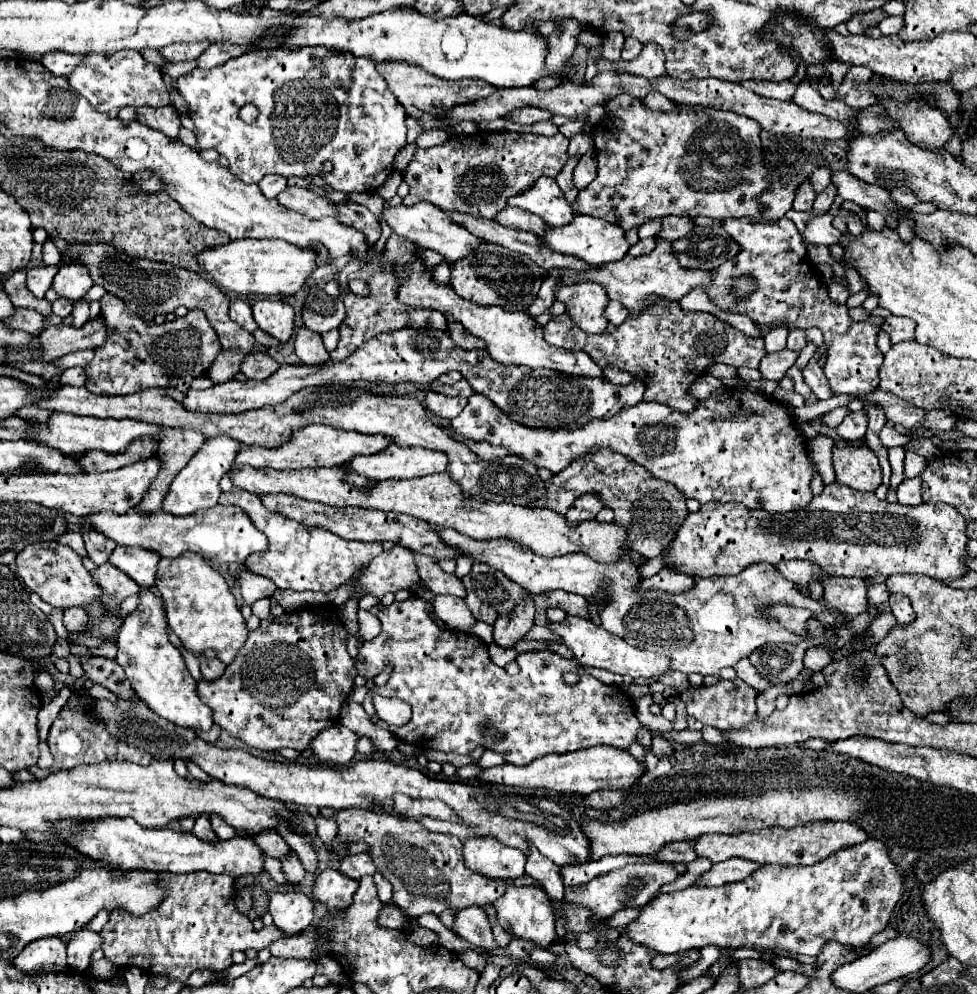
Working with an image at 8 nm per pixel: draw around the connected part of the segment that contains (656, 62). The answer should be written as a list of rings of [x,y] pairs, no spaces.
[[[646,43],[636,59],[616,61],[614,69],[620,69],[622,73],[630,75],[640,75],[646,79],[656,79],[664,75],[664,53],[656,43]]]

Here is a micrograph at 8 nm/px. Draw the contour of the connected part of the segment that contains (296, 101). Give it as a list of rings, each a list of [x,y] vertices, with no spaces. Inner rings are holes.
[[[296,47],[296,49],[254,49],[246,55],[240,55],[236,59],[230,59],[228,63],[222,63],[218,67],[212,69],[200,69],[196,67],[192,73],[180,76],[177,81],[178,92],[188,103],[188,115],[194,121],[196,129],[198,129],[198,143],[202,149],[216,149],[220,155],[228,157],[230,161],[230,171],[232,175],[236,175],[240,181],[244,183],[258,183],[264,175],[268,173],[278,173],[284,177],[308,177],[308,175],[318,175],[320,179],[326,181],[326,185],[330,185],[334,191],[346,191],[346,193],[372,193],[376,191],[386,177],[394,171],[394,155],[406,145],[406,111],[404,107],[400,107],[398,99],[390,93],[384,77],[376,71],[376,65],[372,59],[364,59],[364,57],[356,57],[352,53],[342,53],[342,51],[334,51],[334,49],[326,49],[326,47]],[[252,103],[258,109],[258,119],[256,123],[244,123],[238,115],[240,107]]]

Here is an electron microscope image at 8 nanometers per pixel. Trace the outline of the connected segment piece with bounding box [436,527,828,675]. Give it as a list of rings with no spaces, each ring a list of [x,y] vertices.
[[[436,529],[446,543],[460,547],[480,563],[500,569],[510,581],[524,587],[530,595],[546,595],[548,591],[562,589],[594,599],[600,591],[604,591],[608,599],[600,607],[602,627],[622,637],[632,647],[666,655],[672,661],[674,671],[718,675],[720,669],[732,667],[738,659],[748,657],[754,649],[766,643],[800,643],[796,635],[788,635],[788,631],[784,631],[784,627],[776,621],[766,619],[764,609],[772,603],[788,603],[810,611],[828,611],[824,601],[814,601],[812,597],[802,595],[796,585],[784,579],[768,563],[746,567],[734,577],[694,577],[692,589],[672,595],[658,589],[640,589],[638,583],[644,579],[640,567],[646,565],[648,559],[632,551],[626,551],[626,559],[612,563],[596,561],[584,553],[542,557],[508,539],[476,541],[452,529]]]

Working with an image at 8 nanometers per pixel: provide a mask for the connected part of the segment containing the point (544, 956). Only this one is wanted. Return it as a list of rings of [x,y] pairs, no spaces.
[[[532,949],[530,959],[538,961],[538,963],[554,963],[558,959],[558,955],[554,955],[554,953],[546,951],[546,949]]]

